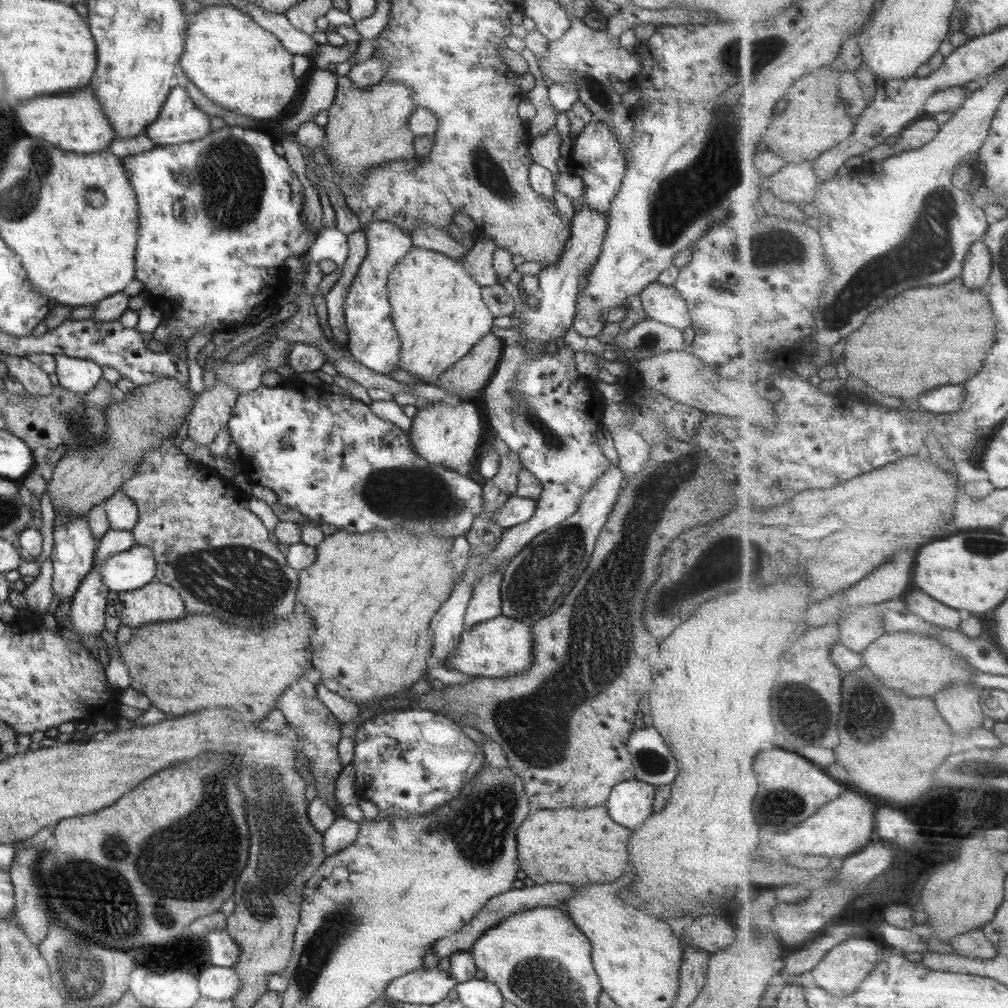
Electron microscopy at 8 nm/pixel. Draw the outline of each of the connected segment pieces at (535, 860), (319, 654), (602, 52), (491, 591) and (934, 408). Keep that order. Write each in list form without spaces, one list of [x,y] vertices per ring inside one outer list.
[[[604,805],[584,809],[538,810],[536,814],[530,814],[516,832],[516,838],[518,838],[518,864],[522,868],[522,862],[524,862],[523,870],[532,878],[535,884],[562,882],[578,886],[612,883],[616,878],[620,878],[627,872],[629,848],[626,840],[632,832],[631,829],[622,828],[620,824],[616,824],[608,816]]]
[[[394,529],[394,530],[372,530],[366,534],[354,532],[342,532],[336,530],[331,536],[328,536],[321,544],[315,546],[317,557],[314,564],[307,569],[299,571],[298,588],[296,592],[296,600],[300,606],[303,606],[310,614],[310,618],[314,620],[314,634],[310,634],[313,668],[320,672],[319,680],[322,686],[326,686],[328,690],[336,692],[338,696],[346,698],[346,700],[358,704],[367,704],[377,702],[378,699],[394,697],[404,690],[411,688],[416,682],[423,680],[426,670],[428,670],[428,658],[432,656],[432,632],[430,630],[430,621],[441,604],[450,596],[454,587],[454,564],[450,564],[450,547],[452,547],[454,539],[442,539],[437,536],[438,532],[430,530],[426,534],[418,534],[412,530]]]
[[[631,5],[620,8],[617,14],[607,18],[607,25],[600,31],[590,28],[584,18],[573,17],[570,20],[568,32],[558,40],[548,41],[548,51],[538,59],[543,76],[550,78],[553,83],[573,84],[573,87],[578,90],[579,100],[592,111],[596,120],[600,120],[612,128],[622,151],[624,151],[626,162],[628,162],[626,153],[630,149],[630,137],[634,133],[634,118],[629,112],[628,105],[622,102],[622,94],[618,94],[612,88],[610,76],[621,81],[629,81],[641,73],[642,67],[639,60],[642,58],[636,54],[635,49],[628,51],[622,47],[619,42],[620,34],[639,24],[682,25],[682,14],[684,12],[676,10],[676,7],[672,10],[667,10],[667,8],[648,10]]]
[[[496,570],[492,574],[482,576],[474,584],[472,598],[464,617],[466,629],[502,615],[502,597],[500,596],[502,582],[504,582],[503,574]]]
[[[964,385],[946,386],[942,390],[928,392],[920,398],[924,410],[938,414],[950,414],[962,410],[967,400]]]

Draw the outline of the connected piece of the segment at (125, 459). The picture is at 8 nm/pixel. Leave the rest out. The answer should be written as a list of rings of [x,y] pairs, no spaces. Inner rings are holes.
[[[162,378],[146,386],[136,386],[131,395],[120,395],[116,402],[108,404],[104,410],[106,417],[106,432],[100,440],[100,444],[80,450],[80,452],[67,451],[64,456],[54,465],[52,479],[48,483],[48,496],[52,500],[55,512],[64,512],[66,518],[74,516],[84,516],[94,508],[96,504],[103,504],[108,498],[112,498],[118,490],[121,490],[124,481],[134,475],[138,469],[138,461],[142,455],[162,443],[162,439],[173,438],[173,431],[182,425],[182,419],[188,418],[193,401],[198,395],[190,393],[187,384],[180,384],[176,378]]]

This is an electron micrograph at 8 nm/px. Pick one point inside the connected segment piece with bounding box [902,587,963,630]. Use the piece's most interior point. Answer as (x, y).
(920, 602)

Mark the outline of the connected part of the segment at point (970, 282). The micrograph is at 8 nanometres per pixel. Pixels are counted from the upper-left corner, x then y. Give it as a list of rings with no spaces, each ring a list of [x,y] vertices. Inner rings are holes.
[[[986,240],[977,242],[965,265],[964,280],[970,289],[988,288],[994,271],[994,254]]]

